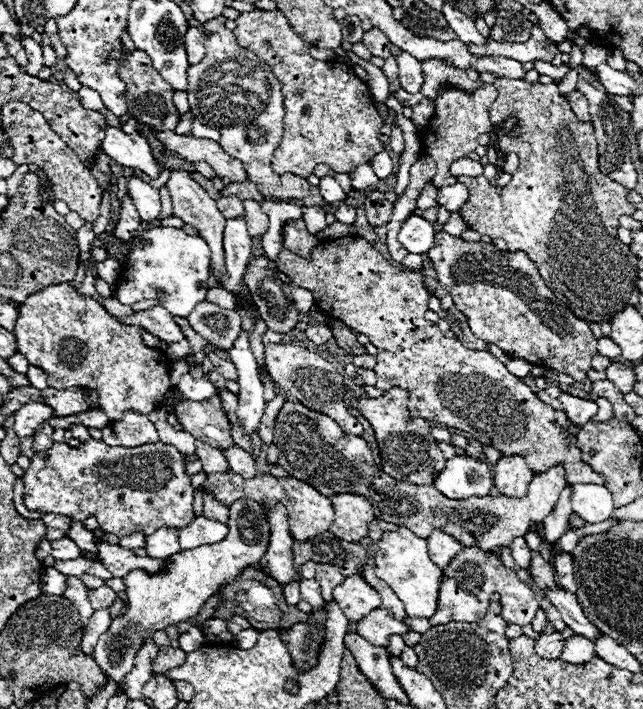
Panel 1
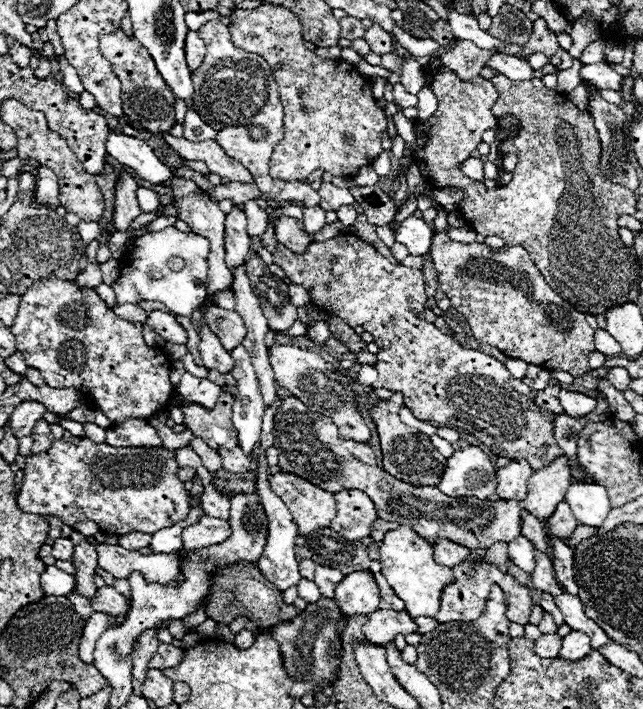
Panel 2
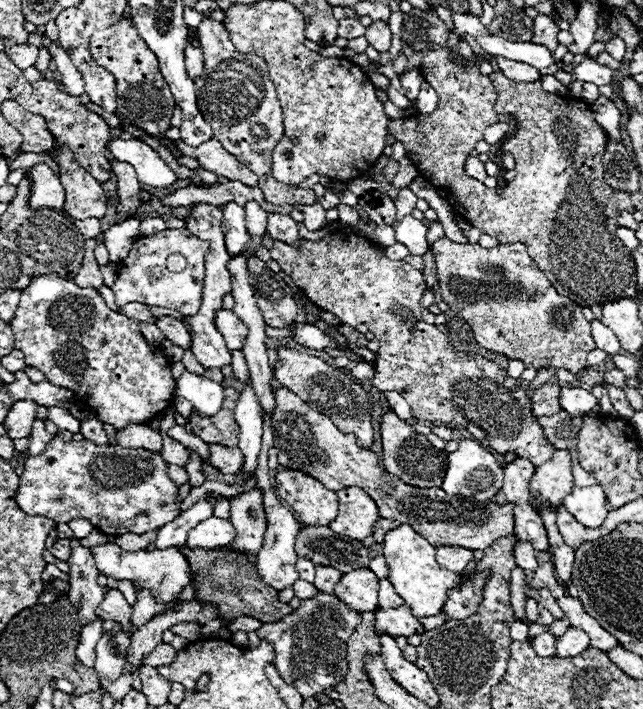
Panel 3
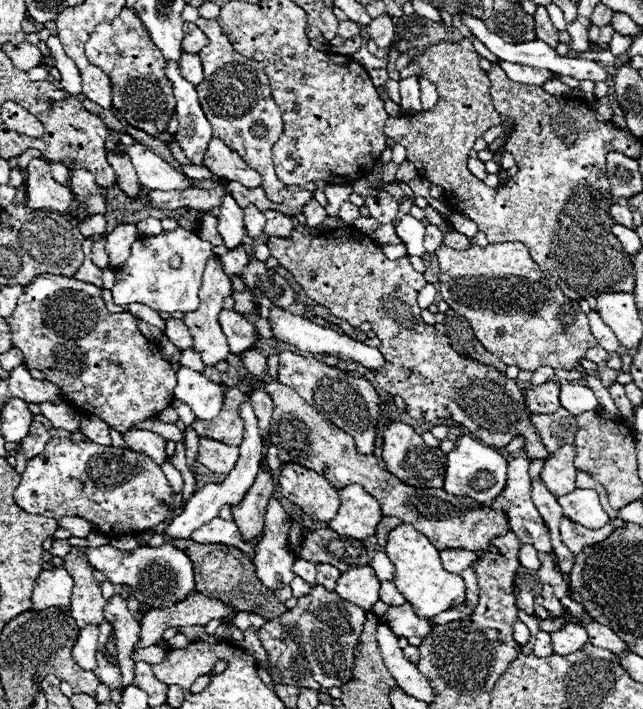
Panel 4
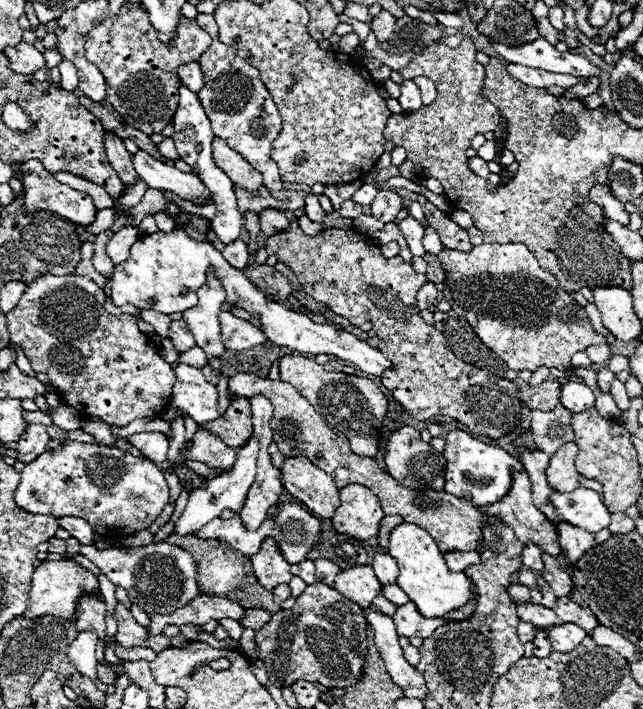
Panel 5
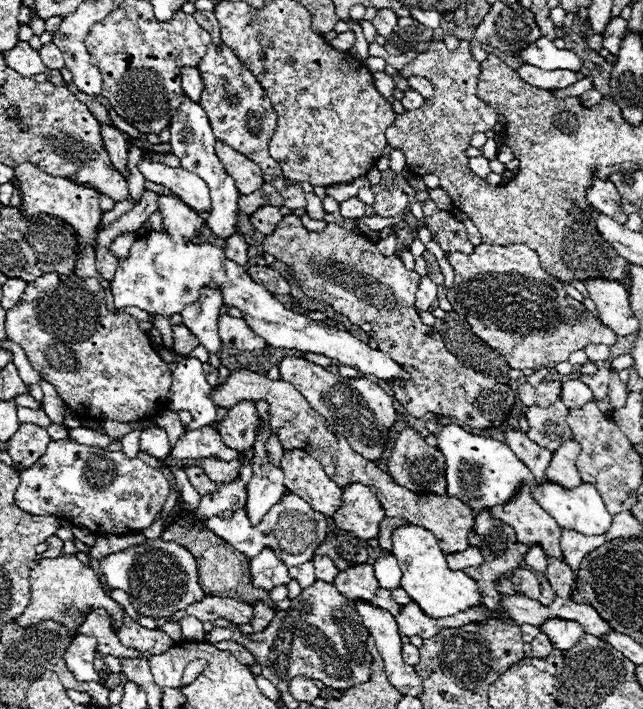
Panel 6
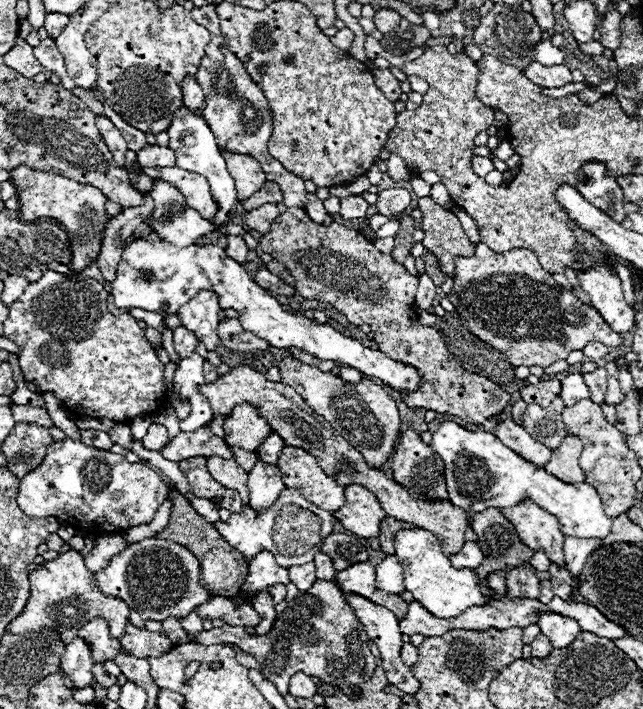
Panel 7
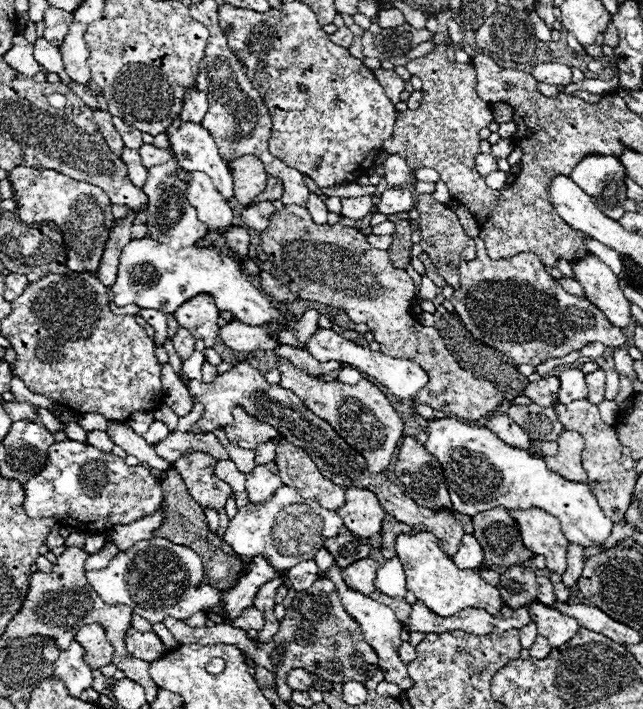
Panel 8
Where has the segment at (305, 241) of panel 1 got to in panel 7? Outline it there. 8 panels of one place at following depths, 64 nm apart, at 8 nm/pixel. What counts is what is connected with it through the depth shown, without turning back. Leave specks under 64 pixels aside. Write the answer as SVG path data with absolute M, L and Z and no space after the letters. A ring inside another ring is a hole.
M262 204L260 208L256 210L250 210L250 212L244 212L244 222L248 228L264 234L270 224L274 222L274 218L278 218L278 208L274 204Z

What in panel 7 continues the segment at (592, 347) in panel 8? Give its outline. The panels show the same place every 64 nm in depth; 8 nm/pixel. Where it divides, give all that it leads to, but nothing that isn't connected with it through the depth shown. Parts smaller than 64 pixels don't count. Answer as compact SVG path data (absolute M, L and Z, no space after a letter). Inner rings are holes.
M590 342L582 352L584 352L584 356L588 356L588 358L592 358L592 360L600 360L600 358L606 358L606 354L608 354L608 346L604 346L604 344L600 344L600 342Z

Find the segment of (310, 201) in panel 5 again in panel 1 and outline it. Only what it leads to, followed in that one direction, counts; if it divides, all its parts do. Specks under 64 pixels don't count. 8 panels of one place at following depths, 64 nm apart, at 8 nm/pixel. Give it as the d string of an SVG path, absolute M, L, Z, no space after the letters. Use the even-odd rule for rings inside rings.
M302 206L302 212L304 212L302 220L304 220L306 230L310 234L318 234L320 230L326 228L326 220L324 220L324 214L326 212L324 212L324 208L320 208L320 206L310 206L310 208Z

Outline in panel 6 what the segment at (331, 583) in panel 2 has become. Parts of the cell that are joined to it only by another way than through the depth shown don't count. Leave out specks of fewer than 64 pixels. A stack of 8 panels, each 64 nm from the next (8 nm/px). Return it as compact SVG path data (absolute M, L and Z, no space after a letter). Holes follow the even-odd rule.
M314 556L312 558L314 566L316 566L316 578L324 580L324 582L334 582L334 576L338 574L338 568L334 566L334 562L328 556Z

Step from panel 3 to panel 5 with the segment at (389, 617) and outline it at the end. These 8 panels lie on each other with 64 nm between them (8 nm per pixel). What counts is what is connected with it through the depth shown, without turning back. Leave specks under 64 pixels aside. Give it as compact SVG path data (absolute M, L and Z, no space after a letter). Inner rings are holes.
M412 602L400 606L398 612L392 618L394 618L398 634L406 636L406 638L412 638L412 636L430 638L436 628L440 628L440 626L444 626L448 622L456 622L456 620L444 620L444 618L440 618L440 620L426 620Z

